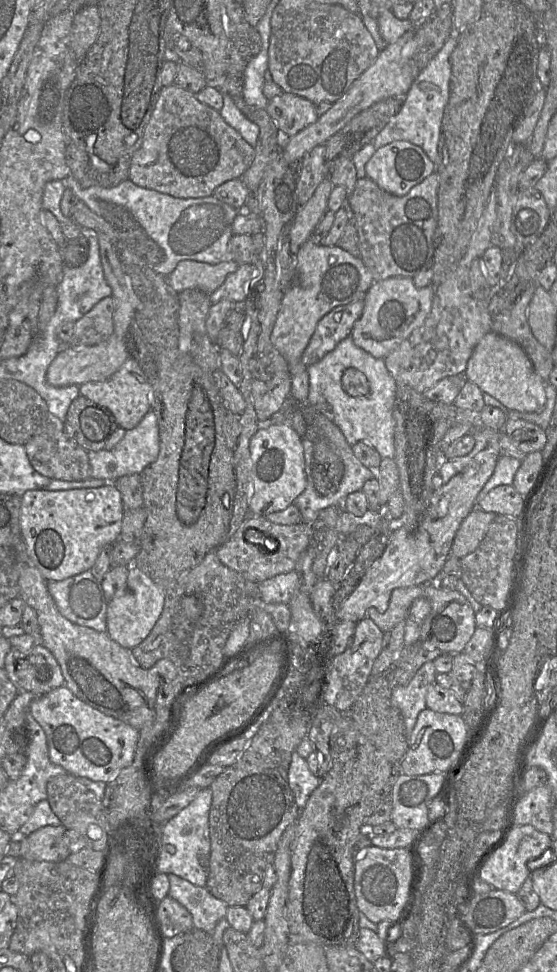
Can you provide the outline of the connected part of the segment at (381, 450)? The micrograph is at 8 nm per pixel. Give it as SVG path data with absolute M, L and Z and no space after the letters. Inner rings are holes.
M351 336L346 337L327 353L320 361L308 367L309 389L306 404L325 414L341 430L350 445L363 441L375 448L382 458L395 456L395 421L393 417L397 384L388 371L385 360L373 357L359 348ZM355 368L361 371L368 383L368 393L365 395L346 395L341 384L345 370Z

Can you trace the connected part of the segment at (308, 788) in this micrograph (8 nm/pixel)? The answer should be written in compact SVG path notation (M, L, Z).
M296 751L292 754L288 771L288 782L297 806L302 809L311 793L319 786L321 778L312 773L307 761Z

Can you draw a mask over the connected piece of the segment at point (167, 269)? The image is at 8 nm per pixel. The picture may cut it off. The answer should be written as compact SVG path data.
M69 175L63 180L53 180L45 184L42 208L50 211L60 224L75 223L65 216L60 208L66 188L70 188L75 197L85 203L97 215L103 215L104 209L112 207L126 208L140 224L146 234L163 250L163 260L154 267L154 271L168 276L181 261L191 260L208 264L218 264L233 260L229 250L229 241L233 236L232 224L238 210L218 200L213 195L203 198L175 198L155 190L142 188L127 179L111 188L93 186L82 188L77 180Z

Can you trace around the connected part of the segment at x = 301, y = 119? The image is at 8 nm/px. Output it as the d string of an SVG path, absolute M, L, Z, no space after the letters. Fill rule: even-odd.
M285 92L272 98L266 111L277 125L283 140L296 135L319 118L314 103Z

